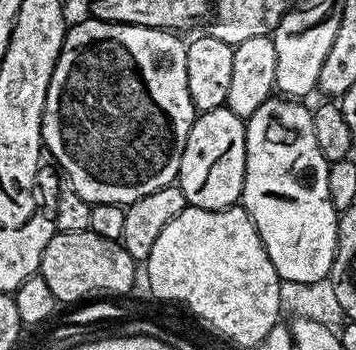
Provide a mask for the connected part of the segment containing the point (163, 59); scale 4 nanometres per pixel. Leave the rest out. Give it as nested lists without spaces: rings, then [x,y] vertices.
[[[86,18],[70,27],[47,86],[41,119],[44,147],[65,171],[64,179],[91,206],[127,206],[151,190],[174,183],[195,119],[187,90],[187,44],[180,35],[163,28],[112,24]]]

